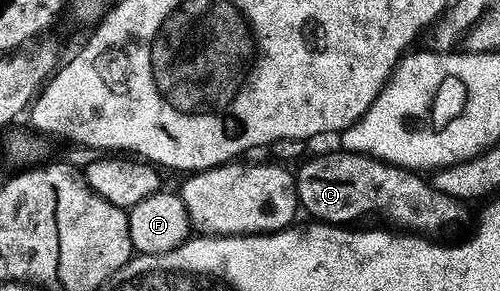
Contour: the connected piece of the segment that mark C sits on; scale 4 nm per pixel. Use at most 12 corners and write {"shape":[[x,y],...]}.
{"shape":[[368,153],[296,166],[297,203],[317,223],[386,213],[433,235],[462,202]]}

